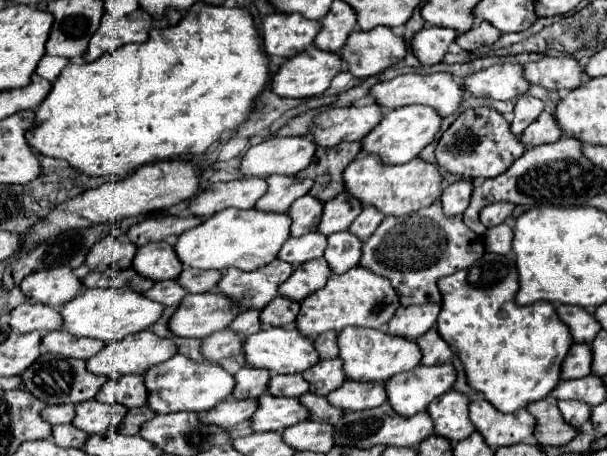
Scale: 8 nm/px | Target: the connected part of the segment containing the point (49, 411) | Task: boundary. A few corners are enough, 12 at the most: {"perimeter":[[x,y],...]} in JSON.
{"perimeter":[[46,406],[42,420],[68,424],[74,418],[74,406]]}

